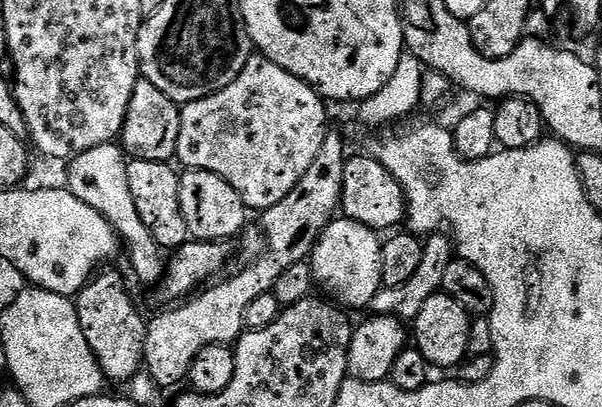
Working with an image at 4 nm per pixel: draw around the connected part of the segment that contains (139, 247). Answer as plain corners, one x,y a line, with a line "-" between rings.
118,144
93,147
71,158
66,166
68,169
65,185
73,195
77,195
77,199
81,199
81,203
89,203
93,211
100,213
115,228
120,242
125,246
125,253
127,249
132,271
145,284
155,287
163,280
165,253
153,239
153,235
149,235
149,227
141,223
141,215
137,215
137,207
133,204
133,194
129,192
128,160
126,152

